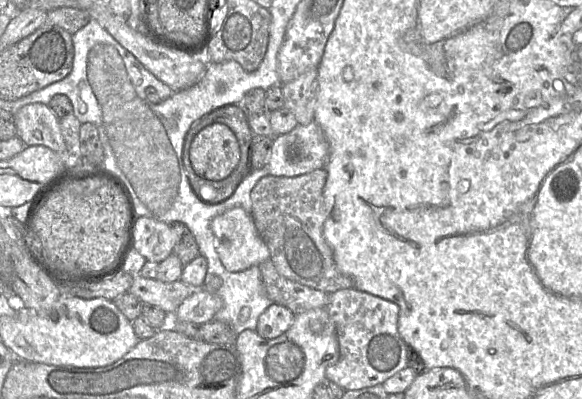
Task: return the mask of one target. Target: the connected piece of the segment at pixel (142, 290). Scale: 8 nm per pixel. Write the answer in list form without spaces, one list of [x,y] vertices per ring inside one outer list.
[[[134,275],[128,293],[138,297],[144,304],[174,313],[185,298],[202,289],[204,286],[193,286],[181,280],[165,283]]]

